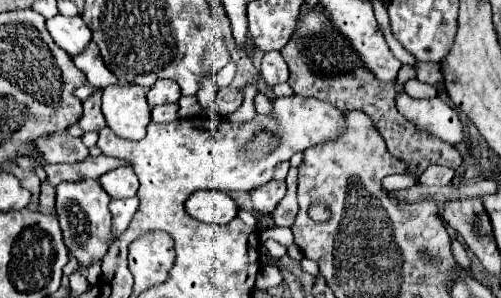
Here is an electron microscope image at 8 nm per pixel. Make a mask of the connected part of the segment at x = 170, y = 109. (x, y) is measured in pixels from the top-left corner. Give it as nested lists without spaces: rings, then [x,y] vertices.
[[[163,104],[163,106],[155,106],[151,110],[151,116],[155,122],[173,122],[177,120],[177,110],[179,110],[177,104]]]

